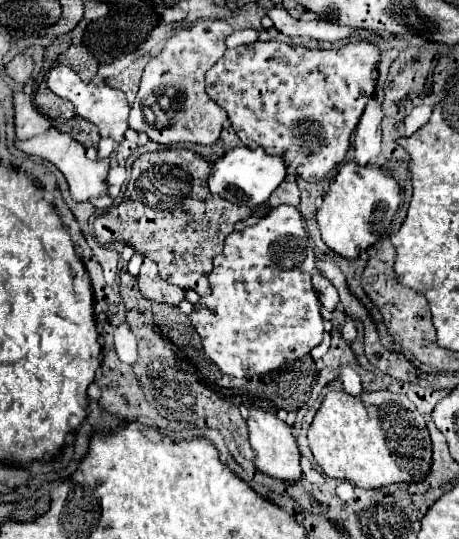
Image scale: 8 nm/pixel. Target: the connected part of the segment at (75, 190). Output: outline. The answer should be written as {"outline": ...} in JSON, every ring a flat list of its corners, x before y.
{"outline":[[50,132,50,134,34,136,34,138,26,140,26,142,16,140,16,146,20,150,24,150,26,154,36,154,36,156,52,162,66,176,72,200,84,202,84,200,108,196,108,182,106,182,106,178,108,178,108,170,110,170,110,158,96,158,96,160,86,158,86,148,80,142,76,142,74,138,70,138,68,134]]}

